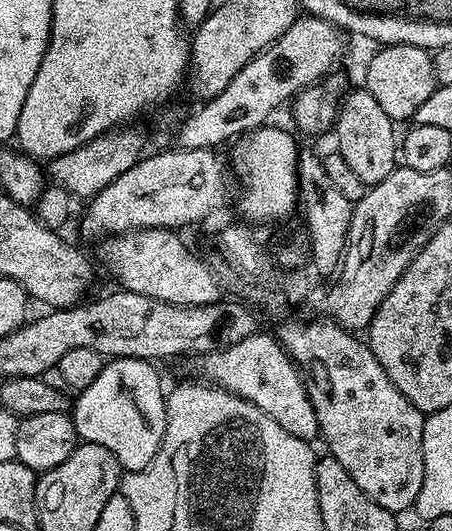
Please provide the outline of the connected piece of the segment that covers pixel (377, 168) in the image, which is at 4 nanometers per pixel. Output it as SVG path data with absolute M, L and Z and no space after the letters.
M366 88L359 89L343 95L334 127L335 149L367 188L381 184L398 167L398 130L396 134L393 118L382 112L378 100Z

